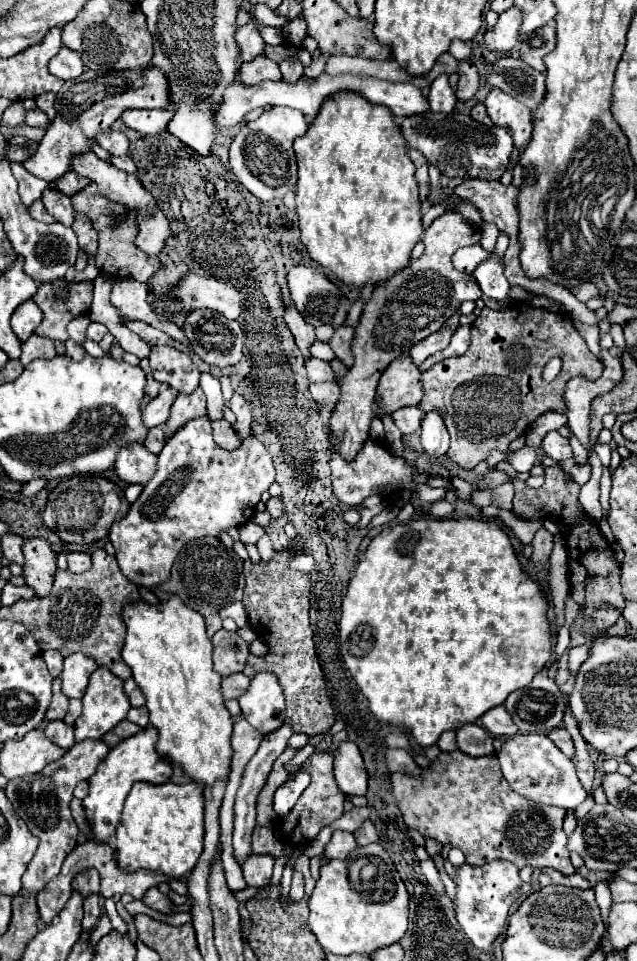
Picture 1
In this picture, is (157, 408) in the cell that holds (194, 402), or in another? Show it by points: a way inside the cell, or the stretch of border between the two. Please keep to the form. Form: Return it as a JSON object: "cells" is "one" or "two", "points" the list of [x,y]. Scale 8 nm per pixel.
{"cells":"two","points":[[164,427],[165,424],[168,422],[169,414],[171,413],[171,408],[174,404],[174,401],[176,400],[177,394]]}

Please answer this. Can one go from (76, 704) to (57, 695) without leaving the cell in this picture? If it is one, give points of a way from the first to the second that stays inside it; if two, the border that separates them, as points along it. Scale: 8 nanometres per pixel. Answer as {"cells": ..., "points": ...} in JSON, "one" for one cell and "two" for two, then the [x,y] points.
{"cells":"two","points":[[63,720],[69,709],[70,698]]}

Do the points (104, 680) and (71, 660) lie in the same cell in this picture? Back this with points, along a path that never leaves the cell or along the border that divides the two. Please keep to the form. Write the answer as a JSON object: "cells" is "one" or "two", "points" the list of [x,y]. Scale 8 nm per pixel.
{"cells":"two","points":[[81,698],[84,696],[84,693],[86,693],[90,675],[94,671],[96,671],[96,669],[99,669],[99,666]]}

